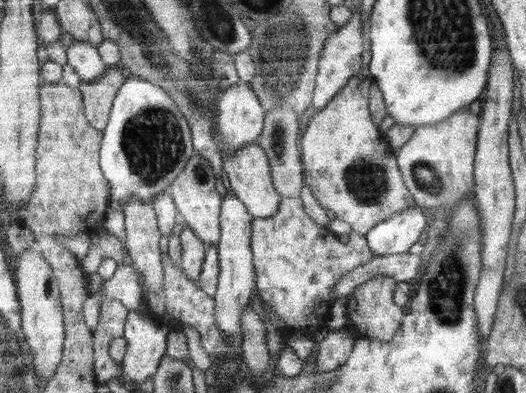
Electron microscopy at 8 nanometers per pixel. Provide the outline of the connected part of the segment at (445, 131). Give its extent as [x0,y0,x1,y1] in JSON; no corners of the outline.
[396,111,481,207]

